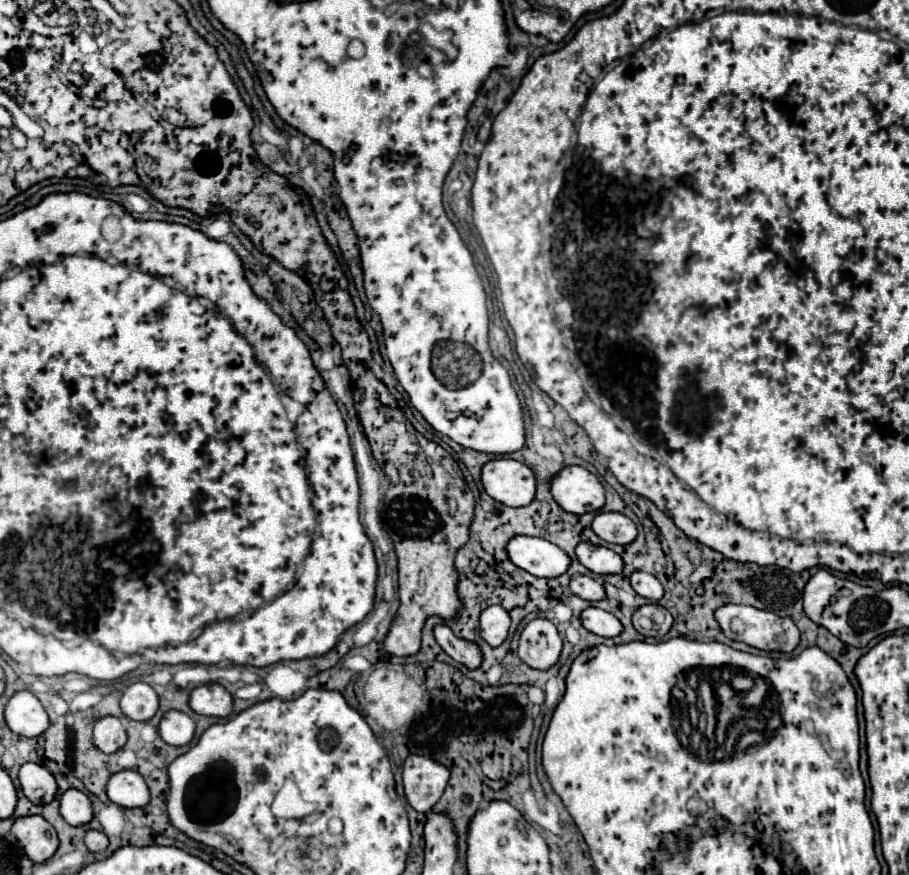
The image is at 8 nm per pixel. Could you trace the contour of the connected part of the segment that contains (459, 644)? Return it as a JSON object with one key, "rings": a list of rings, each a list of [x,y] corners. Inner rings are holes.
{"rings":[[[439,624],[435,628],[435,640],[439,642],[439,646],[459,664],[467,666],[469,670],[475,670],[481,666],[483,662],[483,654],[481,654],[481,648],[475,644],[475,642],[469,642],[469,640],[459,640],[449,626],[445,624]]]}

